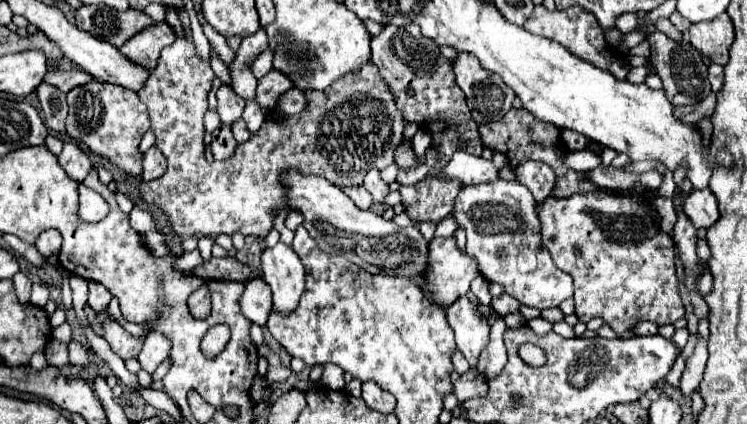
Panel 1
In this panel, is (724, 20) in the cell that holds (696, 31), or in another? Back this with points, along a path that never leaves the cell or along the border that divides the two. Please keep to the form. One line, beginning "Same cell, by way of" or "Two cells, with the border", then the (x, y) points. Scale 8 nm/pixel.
Same cell, by way of (714, 36)

